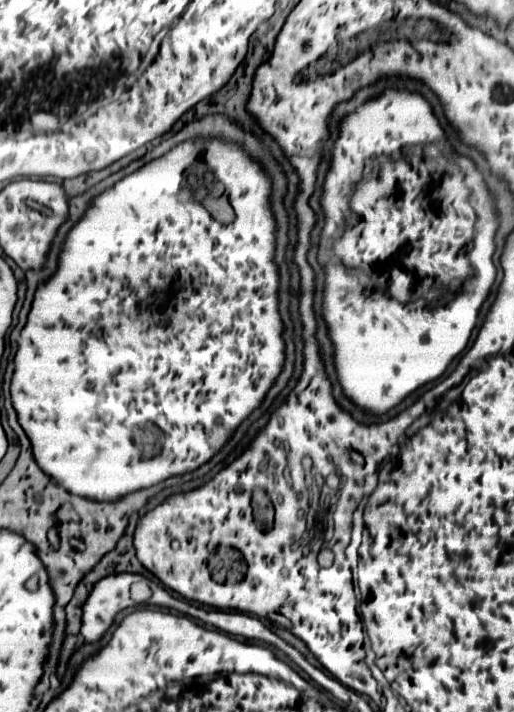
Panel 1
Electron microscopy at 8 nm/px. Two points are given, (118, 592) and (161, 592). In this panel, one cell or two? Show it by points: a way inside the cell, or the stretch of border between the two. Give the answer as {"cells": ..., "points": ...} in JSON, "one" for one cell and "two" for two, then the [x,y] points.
{"cells":"one","points":[[127,580],[147,581]]}

